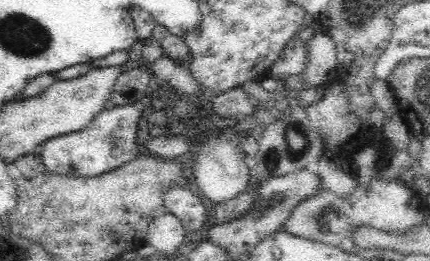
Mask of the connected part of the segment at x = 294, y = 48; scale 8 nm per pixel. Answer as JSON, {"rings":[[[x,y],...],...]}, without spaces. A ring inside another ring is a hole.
{"rings":[[[293,37],[277,60],[271,65],[269,74],[273,78],[286,78],[288,76],[302,76],[307,68],[308,51],[304,42]]]}

